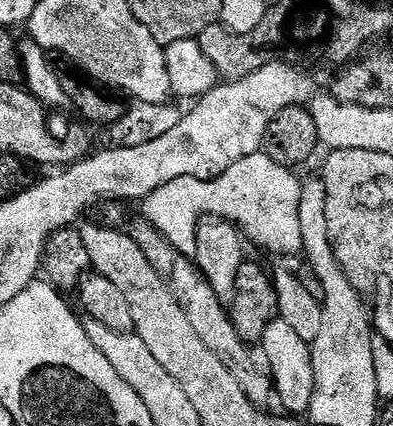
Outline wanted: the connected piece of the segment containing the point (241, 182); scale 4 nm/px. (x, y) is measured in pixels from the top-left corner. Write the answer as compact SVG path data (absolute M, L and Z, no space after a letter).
M265 153L249 155L238 163L234 163L230 169L215 179L206 181L184 176L162 185L145 199L145 218L174 248L191 257L196 251L196 229L205 217L228 220L242 232L249 242L251 239L256 246L263 247L264 250L271 251L274 255L299 254L302 251L302 238L300 237L300 189L302 185L299 176L294 175L297 174L291 168L272 161L272 157L268 157Z

